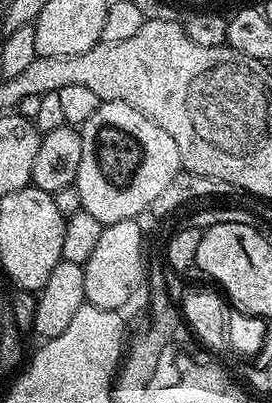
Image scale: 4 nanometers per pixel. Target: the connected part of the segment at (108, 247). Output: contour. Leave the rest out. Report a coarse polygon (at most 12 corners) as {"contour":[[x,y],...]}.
{"contour":[[136,219],[110,223],[83,265],[85,301],[121,311],[147,271]]}

